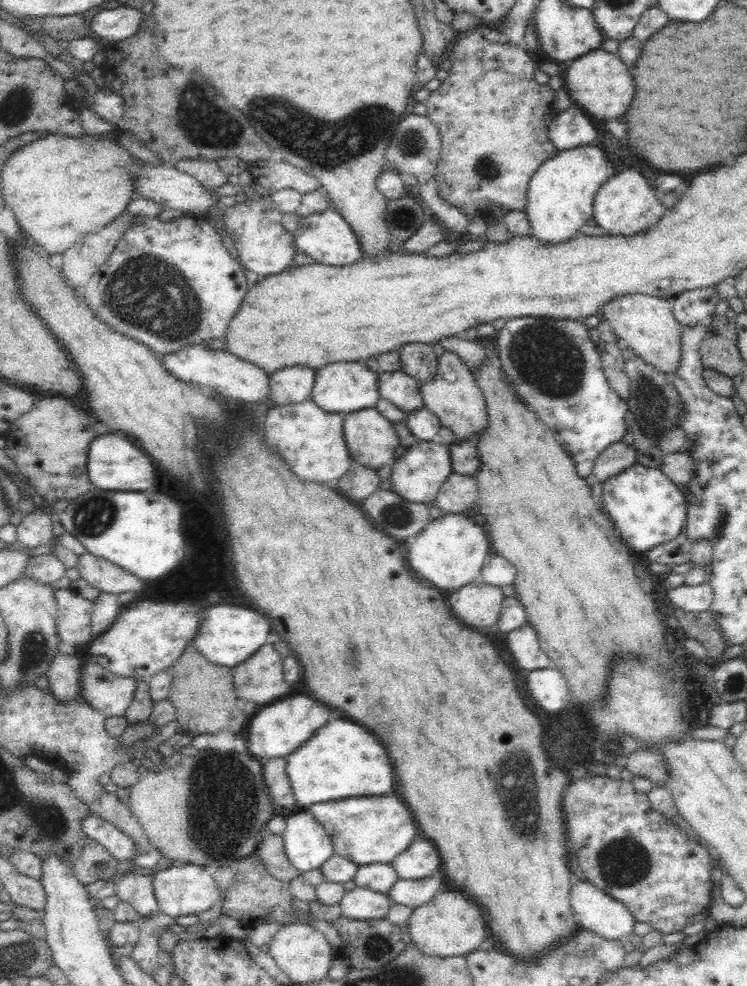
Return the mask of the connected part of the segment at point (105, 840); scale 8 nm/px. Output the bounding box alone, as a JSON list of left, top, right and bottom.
[80,813,136,861]

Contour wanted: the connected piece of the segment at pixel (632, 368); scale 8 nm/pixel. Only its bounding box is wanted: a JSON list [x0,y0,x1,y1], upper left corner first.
[621,346,683,442]

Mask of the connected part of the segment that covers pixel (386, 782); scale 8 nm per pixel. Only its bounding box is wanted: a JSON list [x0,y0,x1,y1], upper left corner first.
[284,721,394,806]

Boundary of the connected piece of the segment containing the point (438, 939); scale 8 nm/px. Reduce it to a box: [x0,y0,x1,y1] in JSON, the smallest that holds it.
[407,891,490,958]

